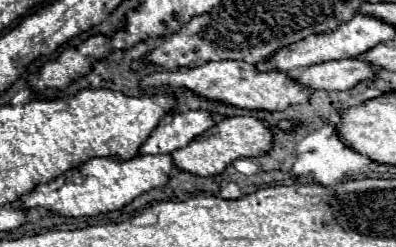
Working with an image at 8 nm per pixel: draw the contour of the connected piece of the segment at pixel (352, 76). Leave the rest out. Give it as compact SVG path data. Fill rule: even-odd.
M342 59L342 61L326 61L298 69L292 79L296 83L302 83L302 87L306 89L348 91L356 87L360 81L374 75L374 71L376 69L364 61Z

